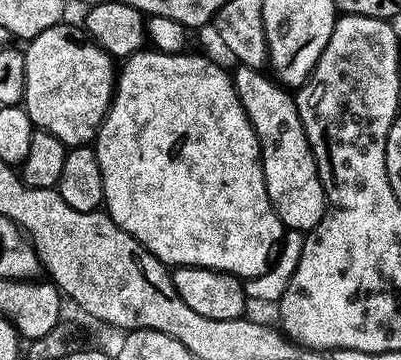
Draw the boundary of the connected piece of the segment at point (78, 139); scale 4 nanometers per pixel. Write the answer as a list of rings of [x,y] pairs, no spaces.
[[[63,21],[44,29],[36,38],[25,44],[26,53],[26,98],[24,106],[28,117],[40,131],[52,133],[67,148],[90,145],[98,138],[98,130],[106,116],[110,102],[114,99],[116,63],[105,49],[93,43],[81,26],[69,27]]]

